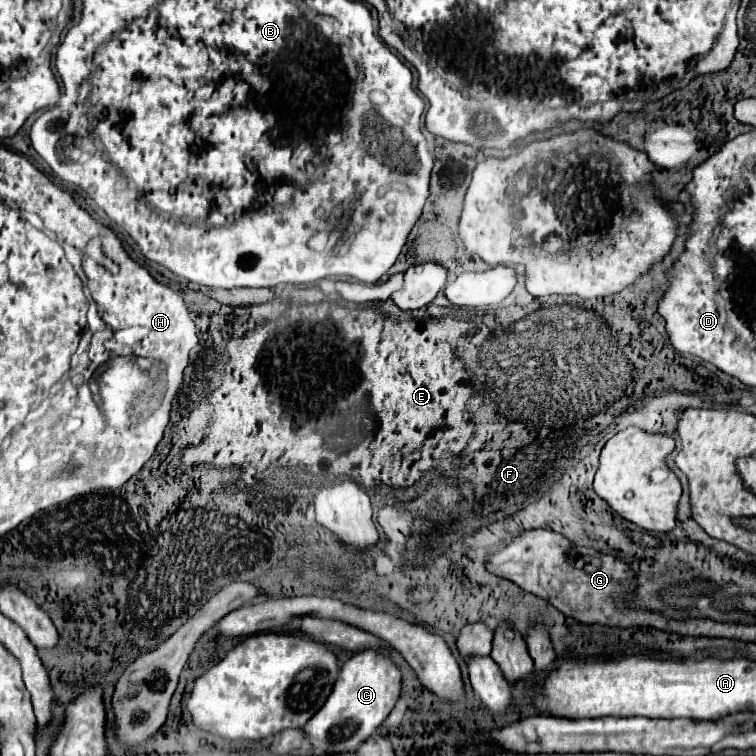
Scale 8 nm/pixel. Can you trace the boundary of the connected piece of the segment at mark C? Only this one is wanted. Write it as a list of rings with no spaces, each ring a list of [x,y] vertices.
[[[365,649],[353,655],[341,667],[339,679],[333,687],[333,693],[319,709],[317,715],[305,725],[305,737],[315,755],[333,755],[333,753],[351,753],[357,751],[357,745],[363,745],[385,717],[395,707],[401,693],[401,671],[393,661],[373,649]]]

